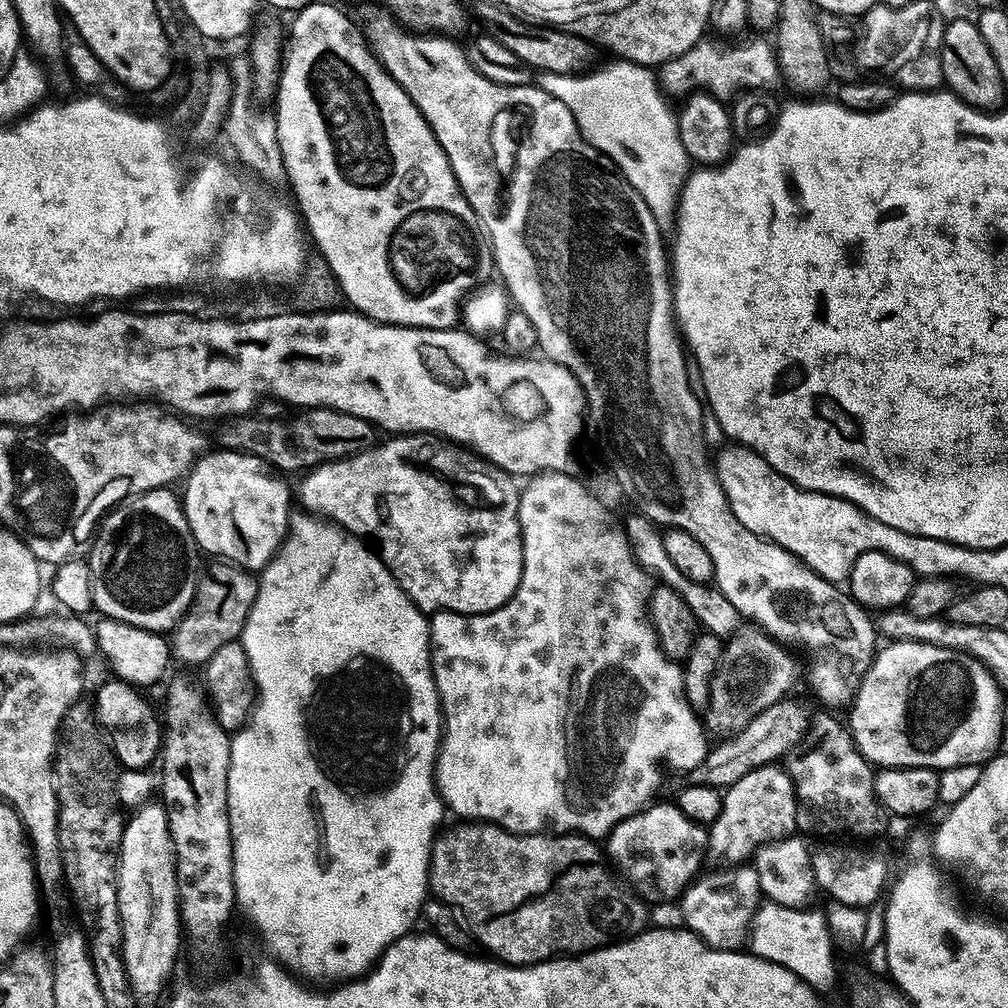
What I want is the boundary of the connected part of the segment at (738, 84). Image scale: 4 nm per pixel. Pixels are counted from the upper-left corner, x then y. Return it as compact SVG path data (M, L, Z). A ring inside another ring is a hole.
M728 38L716 39L720 40L700 39L681 56L660 65L658 79L669 97L682 98L697 90L707 90L717 98L732 98L741 90L768 90L771 84L781 83L780 65L771 39L756 38L760 40L744 40L741 44L731 44Z

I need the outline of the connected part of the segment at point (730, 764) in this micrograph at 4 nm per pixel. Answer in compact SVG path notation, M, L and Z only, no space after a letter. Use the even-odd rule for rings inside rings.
M793 698L779 700L774 706L762 710L750 726L743 728L738 735L723 739L720 744L711 749L708 757L686 773L686 780L689 784L708 784L711 788L727 789L728 785L738 782L750 770L760 768L763 764L776 764L781 758L789 755L792 744L792 732L787 724L793 720L796 724L807 725L810 716L804 713L804 708ZM789 747L789 748L788 748Z

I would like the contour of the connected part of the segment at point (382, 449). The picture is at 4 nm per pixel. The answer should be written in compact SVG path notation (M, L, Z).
M396 434L388 438L385 444L383 441L377 443L376 447L367 448L366 451L353 456L344 456L340 460L318 464L304 478L305 480L300 484L303 511L317 518L327 518L331 523L343 528L345 532L371 541L381 562L388 567L398 586L402 586L404 593L418 605L421 612L425 614L460 612L464 616L477 616L483 612L498 610L498 606L506 603L514 594L514 590L518 590L518 582L524 573L524 537L520 534L518 518L522 488L512 473L503 472L501 468L496 468L486 460L474 458L473 453L443 439L429 438L423 434Z

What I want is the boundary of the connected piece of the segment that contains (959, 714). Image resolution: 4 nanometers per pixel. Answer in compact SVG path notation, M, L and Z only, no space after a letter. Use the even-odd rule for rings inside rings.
M894 640L877 651L872 665L852 697L846 727L856 748L877 769L926 767L935 770L963 764L983 765L1000 744L1002 689L986 665L962 652L921 641Z

